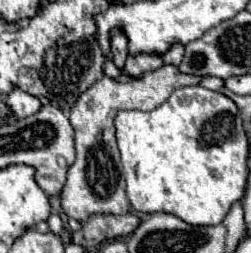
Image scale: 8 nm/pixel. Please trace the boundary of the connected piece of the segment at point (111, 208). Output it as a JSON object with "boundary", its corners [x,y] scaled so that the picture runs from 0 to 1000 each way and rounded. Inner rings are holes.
{"boundary":[[[661,253],[614,285],[574,285],[566,300],[478,292],[470,308],[414,300],[367,332],[279,435],[279,490],[295,498],[303,553],[303,640],[271,672],[271,711],[239,767],[247,822],[279,862],[343,870],[367,846],[502,846],[518,798],[502,783],[502,719],[478,640],[478,601],[462,569],[454,458],[478,435],[614,435],[629,427],[701,348],[797,332],[805,308],[773,292],[733,292],[693,253]]]}

